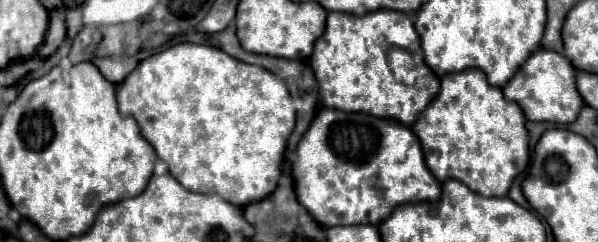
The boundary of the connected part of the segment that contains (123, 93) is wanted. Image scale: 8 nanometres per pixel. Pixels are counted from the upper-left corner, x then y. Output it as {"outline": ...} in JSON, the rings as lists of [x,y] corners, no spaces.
{"outline":[[[179,43],[173,45],[161,53],[155,53],[151,57],[147,57],[145,61],[139,63],[139,67],[135,67],[135,71],[131,71],[131,75],[127,75],[127,79],[117,87],[117,103],[119,103],[119,111],[121,113],[129,113],[135,117],[137,125],[141,127],[141,135],[155,147],[155,153],[161,161],[167,163],[169,173],[189,191],[195,193],[217,193],[221,195],[225,201],[237,205],[237,207],[245,207],[247,203],[255,203],[265,199],[269,193],[273,193],[273,189],[277,187],[277,179],[281,175],[281,161],[283,161],[283,151],[287,145],[287,139],[295,127],[295,107],[291,101],[291,95],[287,91],[287,85],[273,73],[269,73],[267,69],[259,67],[259,65],[247,65],[243,61],[233,59],[231,55],[223,53],[221,49],[215,47],[207,47],[207,45],[193,45],[193,43]]]}

